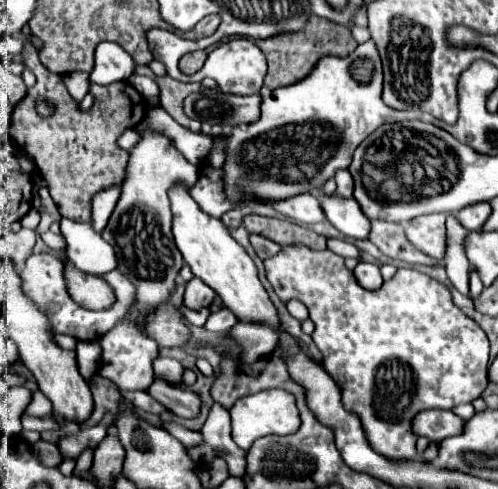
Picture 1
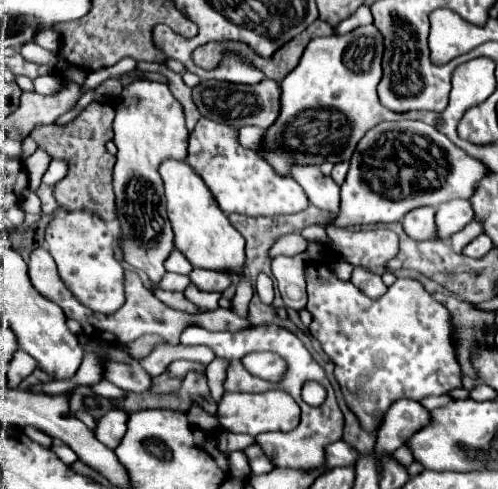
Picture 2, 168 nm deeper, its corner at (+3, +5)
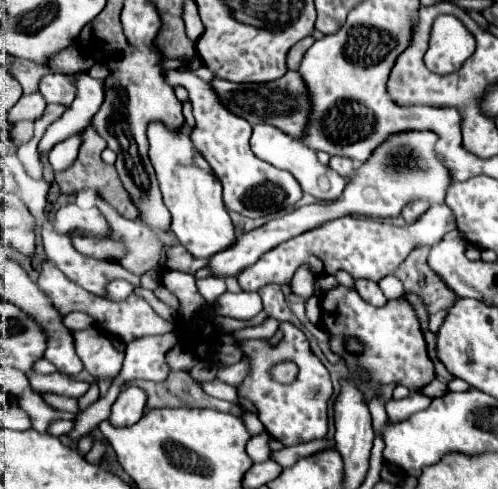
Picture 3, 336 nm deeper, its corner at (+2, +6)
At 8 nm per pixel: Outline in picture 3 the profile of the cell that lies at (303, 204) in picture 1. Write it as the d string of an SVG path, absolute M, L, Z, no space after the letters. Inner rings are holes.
M163 70L167 84L181 84L189 90L189 100L193 104L193 116L197 120L195 128L189 132L193 146L201 152L201 156L209 162L215 176L223 184L223 200L227 210L233 210L247 218L261 218L269 216L271 212L279 212L283 208L295 206L303 190L299 182L287 172L279 170L263 160L259 160L249 148L251 124L233 116L219 100L209 92L209 84L201 78L193 76L191 72L177 72L177 70Z

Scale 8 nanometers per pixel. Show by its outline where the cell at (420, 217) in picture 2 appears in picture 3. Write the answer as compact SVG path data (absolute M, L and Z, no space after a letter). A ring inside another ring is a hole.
M417 200L417 202L407 204L407 206L403 208L403 218L405 218L407 224L413 224L413 222L419 220L419 216L423 216L423 212L427 212L427 210L429 210L429 202Z

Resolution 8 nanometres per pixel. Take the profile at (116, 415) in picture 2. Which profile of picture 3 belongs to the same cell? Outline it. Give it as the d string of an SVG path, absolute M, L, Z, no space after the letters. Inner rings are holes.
M125 386L125 390L121 390L119 398L115 400L113 408L111 408L111 416L109 422L115 428L125 428L135 424L145 410L145 392L137 386Z

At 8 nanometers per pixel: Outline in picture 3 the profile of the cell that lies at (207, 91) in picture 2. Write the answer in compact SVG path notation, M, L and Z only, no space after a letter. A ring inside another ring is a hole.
M287 72L285 76L263 84L235 84L221 78L215 78L209 84L215 90L219 102L225 108L229 108L229 112L233 112L235 116L245 118L249 124L269 124L281 128L285 134L291 134L293 138L299 138L303 134L305 120L309 116L309 98L297 72Z

